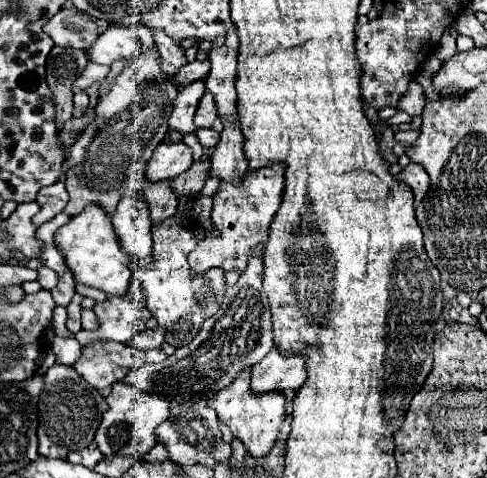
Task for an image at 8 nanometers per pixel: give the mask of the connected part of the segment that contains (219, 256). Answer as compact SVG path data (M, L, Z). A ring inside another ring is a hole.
M279 163L247 173L239 187L221 181L221 189L213 197L213 209L211 209L211 223L219 231L219 237L197 243L197 247L189 255L189 265L193 269L193 275L201 275L213 267L219 267L223 271L235 269L243 273L253 249L265 247L269 225L281 205L283 185L285 185L283 167Z

